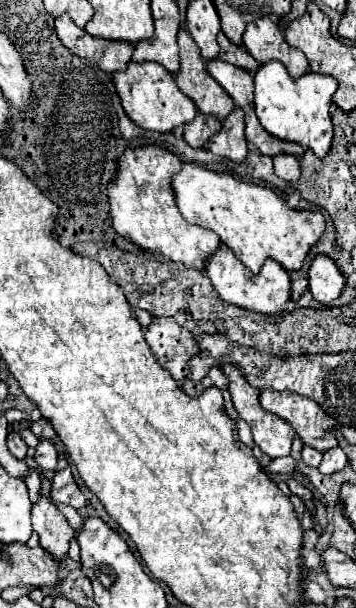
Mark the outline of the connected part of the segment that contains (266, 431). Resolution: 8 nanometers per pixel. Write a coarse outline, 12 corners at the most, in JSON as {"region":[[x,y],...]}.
{"region":[[221,364],[239,416],[269,458],[289,456],[295,430],[261,408],[259,390]]}

